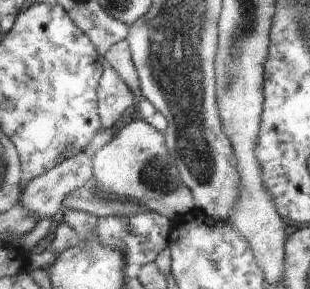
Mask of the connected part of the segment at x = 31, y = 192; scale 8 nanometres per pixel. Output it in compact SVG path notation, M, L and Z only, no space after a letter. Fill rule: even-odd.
M114 129L102 130L81 153L64 159L60 164L57 164L55 168L51 168L43 175L30 179L27 182L27 187L24 189L24 199L21 200L21 203L29 212L30 217L31 214L35 214L37 222L39 223L41 219L53 219L53 215L61 209L61 201L63 201L63 199L67 199L69 194L74 193L80 187L92 181L94 176L92 173L92 157L112 139L115 131Z

